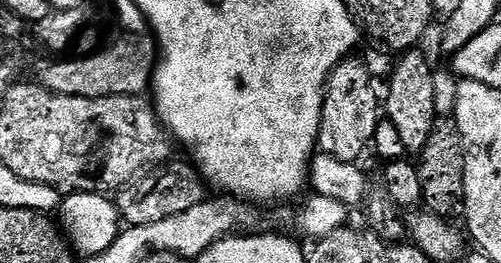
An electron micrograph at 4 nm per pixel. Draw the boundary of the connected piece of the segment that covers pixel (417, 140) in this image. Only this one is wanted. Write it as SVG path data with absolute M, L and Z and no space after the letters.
M409 50L395 61L386 92L386 118L394 122L398 135L402 138L405 153L419 154L430 142L430 134L438 127L438 117L434 106L434 65L421 50Z

